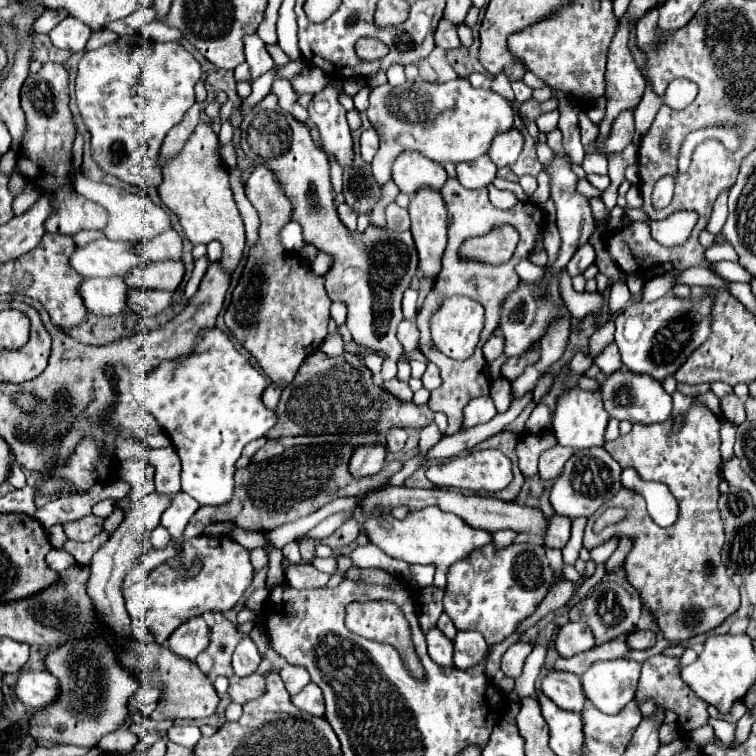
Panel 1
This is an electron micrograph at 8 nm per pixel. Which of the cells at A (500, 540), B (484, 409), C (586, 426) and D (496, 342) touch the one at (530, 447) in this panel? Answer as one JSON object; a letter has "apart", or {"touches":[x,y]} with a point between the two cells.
{"A":"apart","B":"apart","C":{"touches":[555,436]},"D":"apart"}

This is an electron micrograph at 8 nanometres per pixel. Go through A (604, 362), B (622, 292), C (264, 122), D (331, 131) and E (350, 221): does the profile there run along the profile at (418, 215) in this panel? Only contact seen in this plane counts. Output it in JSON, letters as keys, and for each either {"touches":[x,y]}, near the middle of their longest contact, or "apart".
{"A":"apart","B":"apart","C":{"touches":[416,250]},"D":"apart","E":"apart"}

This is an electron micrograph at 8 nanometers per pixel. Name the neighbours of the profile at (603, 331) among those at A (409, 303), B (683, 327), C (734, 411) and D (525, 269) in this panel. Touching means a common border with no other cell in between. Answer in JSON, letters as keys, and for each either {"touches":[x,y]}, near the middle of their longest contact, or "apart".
{"A":"apart","B":{"touches":[614,329]},"C":"apart","D":"apart"}

